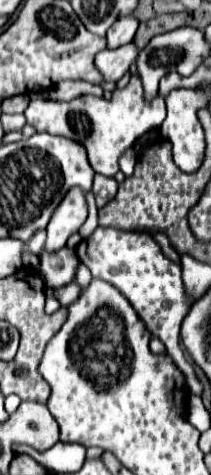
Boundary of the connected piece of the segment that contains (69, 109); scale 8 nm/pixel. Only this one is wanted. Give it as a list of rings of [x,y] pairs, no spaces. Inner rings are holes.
[[[133,74],[123,90],[115,90],[109,98],[79,96],[71,102],[53,102],[45,98],[31,98],[24,112],[27,122],[37,132],[63,136],[85,146],[89,164],[97,174],[113,178],[119,172],[119,158],[133,148],[133,144],[147,132],[157,130],[165,120],[165,100],[157,94],[151,102],[145,100],[139,74]]]

